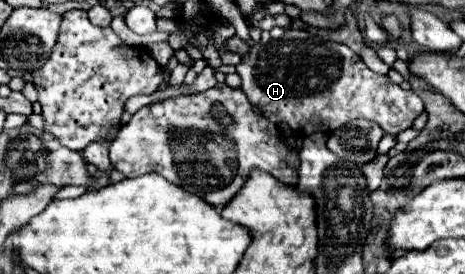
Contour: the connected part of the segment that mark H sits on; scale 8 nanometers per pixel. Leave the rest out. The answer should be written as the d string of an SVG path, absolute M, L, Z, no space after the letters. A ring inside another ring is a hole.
M287 29L279 41L253 45L237 65L237 73L243 81L241 89L245 91L245 95L253 105L261 107L263 117L271 119L271 123L277 123L277 125L287 123L293 131L301 135L311 135L315 131L321 131L321 133L335 131L357 117L371 119L379 123L385 133L397 135L409 129L413 119L423 113L423 101L413 91L403 91L399 85L391 83L385 75L371 71L361 61L361 57L355 55L347 45L313 37L311 33L301 29Z

